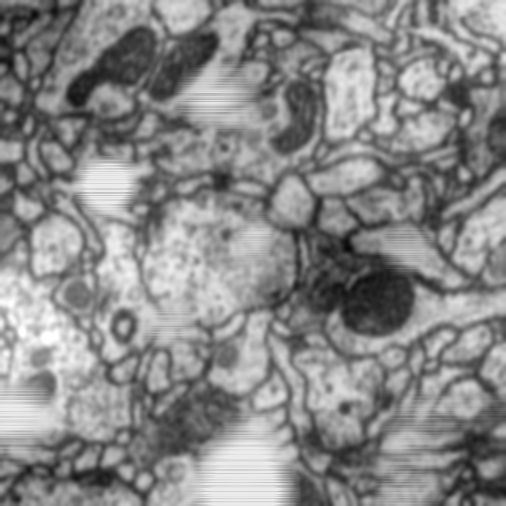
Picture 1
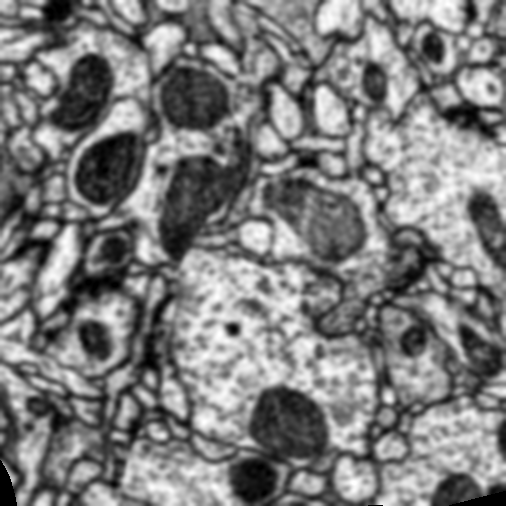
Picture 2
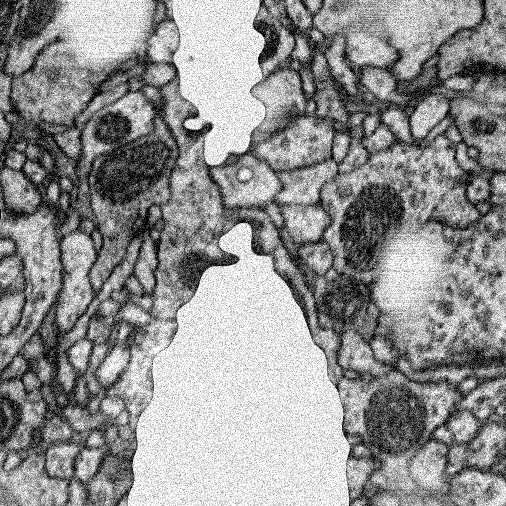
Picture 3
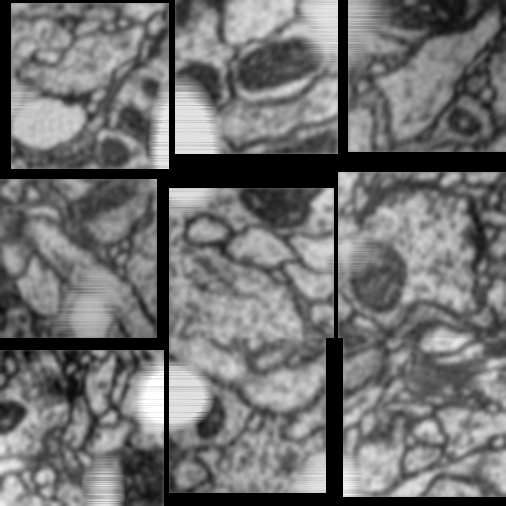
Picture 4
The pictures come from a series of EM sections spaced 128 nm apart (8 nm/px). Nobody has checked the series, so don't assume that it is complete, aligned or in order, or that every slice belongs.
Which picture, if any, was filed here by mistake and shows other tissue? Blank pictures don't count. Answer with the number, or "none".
none

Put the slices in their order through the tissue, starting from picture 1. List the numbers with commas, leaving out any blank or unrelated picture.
1, 4, 3, 2

